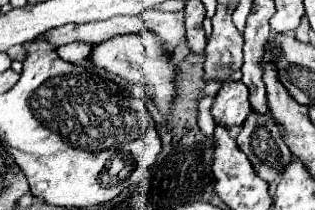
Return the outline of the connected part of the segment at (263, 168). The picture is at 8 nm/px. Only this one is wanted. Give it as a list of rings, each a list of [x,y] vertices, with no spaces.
[[[254,110],[248,114],[236,142],[254,164],[258,176],[270,182],[270,186],[276,184],[284,166],[292,160],[276,122],[266,118],[266,114],[254,114]]]

